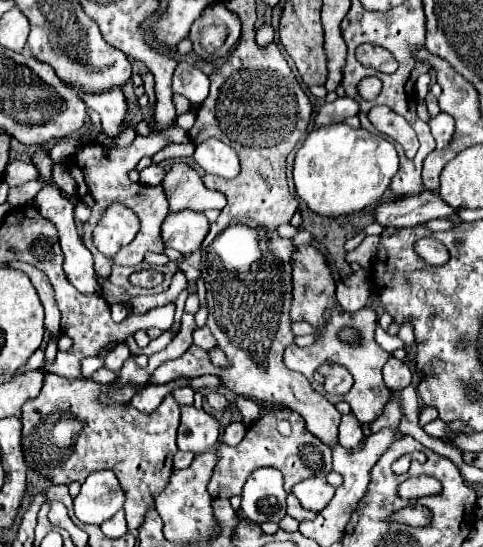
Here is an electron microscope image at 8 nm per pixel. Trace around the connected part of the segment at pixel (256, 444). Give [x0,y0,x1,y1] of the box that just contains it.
[208,409,332,499]

